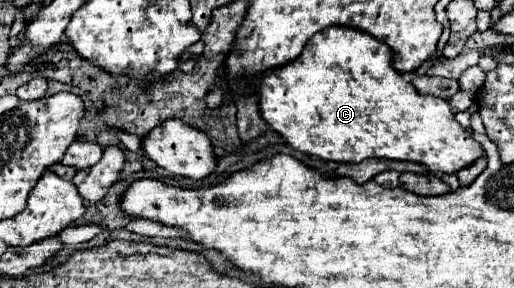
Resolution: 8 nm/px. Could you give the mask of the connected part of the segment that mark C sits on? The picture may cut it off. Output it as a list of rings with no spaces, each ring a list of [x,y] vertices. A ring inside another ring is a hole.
[[[328,27],[316,33],[298,59],[264,73],[260,81],[260,113],[294,149],[324,161],[358,163],[370,157],[384,157],[422,163],[426,171],[442,175],[456,173],[484,155],[482,145],[454,119],[448,101],[432,95],[418,95],[414,85],[404,81],[404,77],[390,67],[390,47],[350,27]]]

